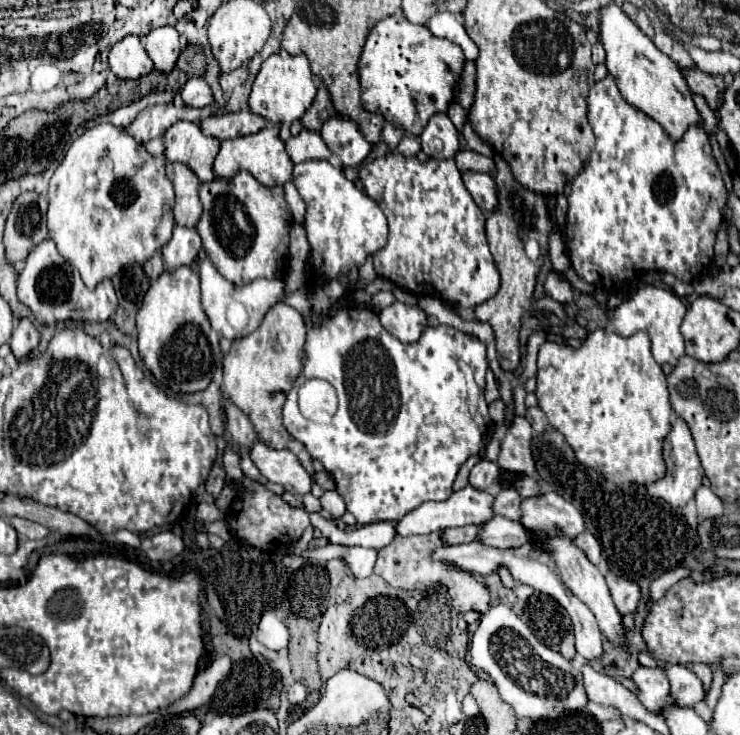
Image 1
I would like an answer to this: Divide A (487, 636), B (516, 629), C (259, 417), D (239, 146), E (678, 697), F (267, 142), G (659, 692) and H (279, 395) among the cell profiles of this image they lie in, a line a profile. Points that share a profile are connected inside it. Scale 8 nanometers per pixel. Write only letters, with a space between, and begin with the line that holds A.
A B
C H
D F
E
G

